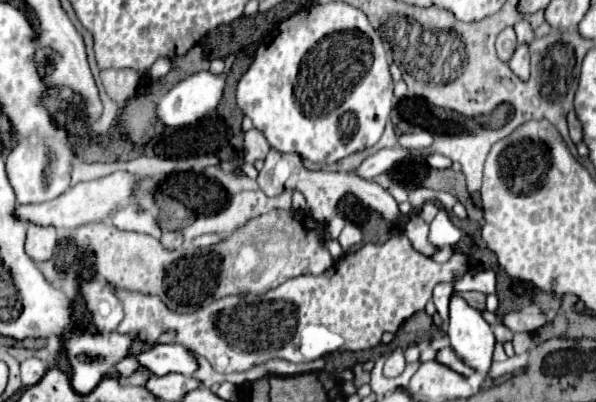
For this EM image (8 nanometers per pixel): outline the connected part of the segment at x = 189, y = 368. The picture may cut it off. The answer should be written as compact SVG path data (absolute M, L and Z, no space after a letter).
M180 344L154 346L152 350L140 354L138 362L142 366L150 368L158 376L166 376L166 374L172 374L172 372L192 376L198 370L198 362L196 362L194 354Z

